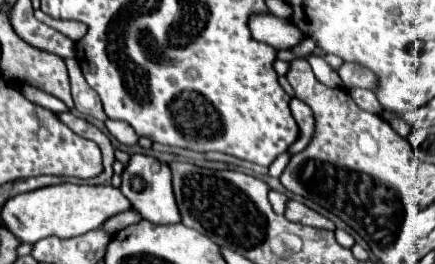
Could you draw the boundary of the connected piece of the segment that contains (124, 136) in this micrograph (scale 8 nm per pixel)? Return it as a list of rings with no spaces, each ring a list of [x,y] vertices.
[[[107,120],[105,126],[123,144],[137,144],[137,140],[139,140],[135,130],[127,122],[123,122],[123,120]]]

